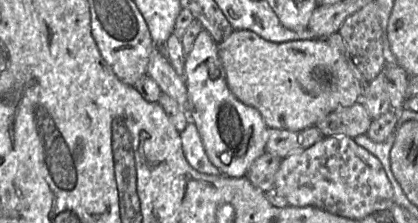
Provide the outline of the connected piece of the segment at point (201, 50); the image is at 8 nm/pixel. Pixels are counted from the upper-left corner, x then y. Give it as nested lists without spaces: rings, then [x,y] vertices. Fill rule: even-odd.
[[[205,29],[186,55],[184,81],[188,94],[187,115],[198,129],[209,160],[228,177],[245,176],[251,164],[265,153],[269,128],[258,110],[239,101],[228,88],[218,44]]]

